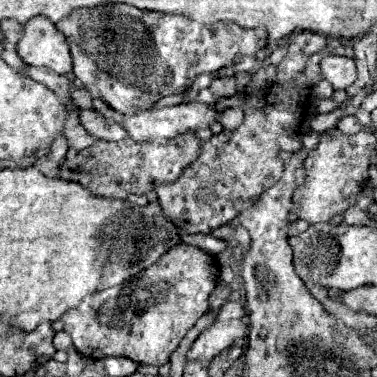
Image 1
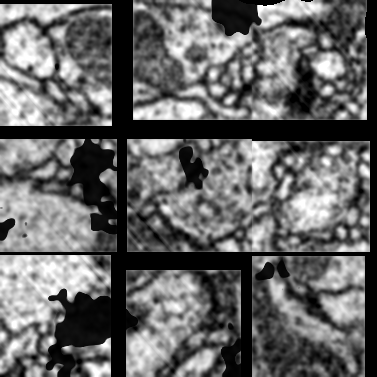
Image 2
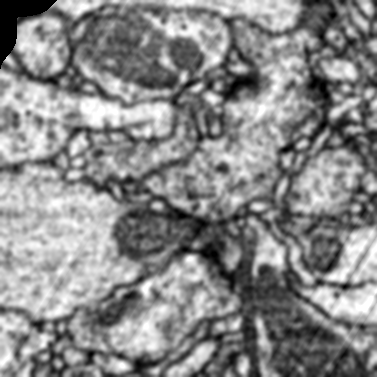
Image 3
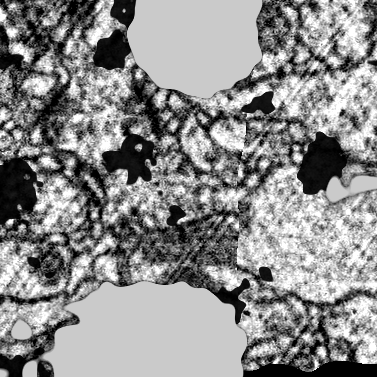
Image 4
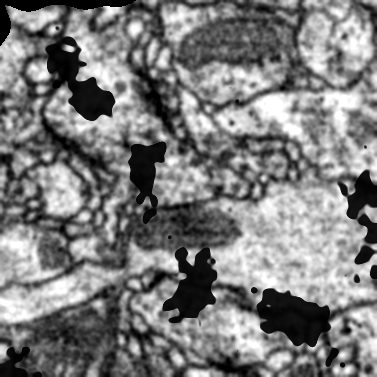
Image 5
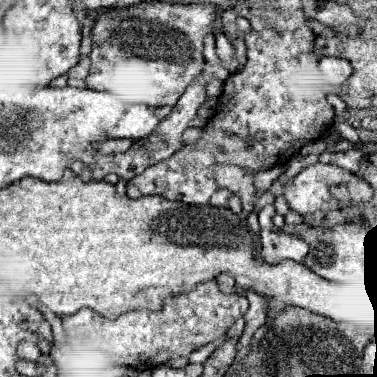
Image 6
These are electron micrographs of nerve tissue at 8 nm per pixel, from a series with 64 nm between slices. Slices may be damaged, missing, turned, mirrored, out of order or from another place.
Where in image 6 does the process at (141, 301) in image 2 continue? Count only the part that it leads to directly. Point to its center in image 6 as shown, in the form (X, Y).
(141, 339)

